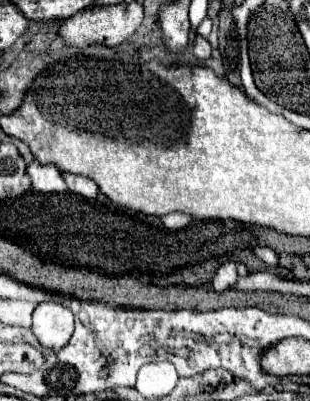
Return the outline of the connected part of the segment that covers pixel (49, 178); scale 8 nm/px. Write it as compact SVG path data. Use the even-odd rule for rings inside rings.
M34 161L32 165L28 165L28 175L30 175L32 187L36 191L42 191L42 193L62 193L62 191L66 191L62 171L52 163L42 165L42 163Z

